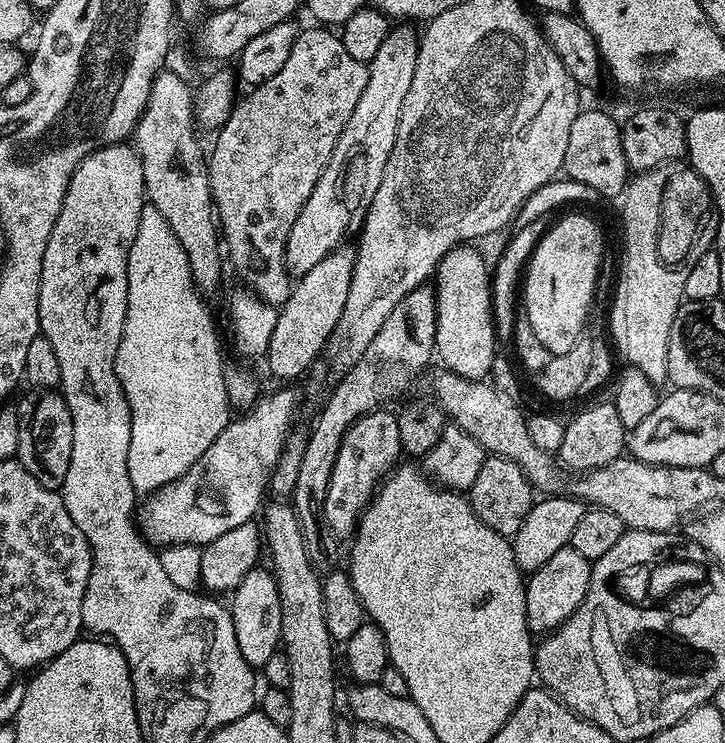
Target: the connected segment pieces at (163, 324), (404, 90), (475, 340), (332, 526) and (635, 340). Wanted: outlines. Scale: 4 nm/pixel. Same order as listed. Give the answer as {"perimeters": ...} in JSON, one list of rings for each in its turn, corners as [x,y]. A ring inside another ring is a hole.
{"perimeters":[[[[145,203],[138,218],[134,246],[130,246],[126,322],[116,355],[118,382],[126,394],[132,419],[128,455],[130,482],[140,494],[152,494],[186,474],[190,466],[194,466],[194,462],[198,462],[198,458],[210,450],[214,438],[222,434],[230,419],[228,391],[224,381],[226,363],[220,353],[216,324],[200,299],[202,296],[192,280],[186,250],[182,250],[178,238],[174,238],[170,222],[158,214],[154,205]]],[[[396,26],[386,34],[386,42],[378,49],[378,54],[369,60],[366,90],[362,90],[362,98],[358,98],[358,106],[354,106],[354,114],[350,114],[350,122],[342,130],[338,142],[334,146],[334,154],[330,154],[330,162],[326,170],[322,170],[322,178],[318,178],[318,186],[314,186],[314,194],[306,198],[306,206],[302,206],[302,214],[290,226],[290,234],[286,238],[284,265],[289,276],[299,278],[305,276],[313,266],[318,266],[326,254],[345,243],[344,235],[354,225],[364,223],[364,215],[372,205],[374,194],[378,194],[378,185],[382,183],[382,174],[386,174],[386,162],[390,162],[390,150],[394,150],[394,142],[398,138],[398,118],[402,118],[402,102],[406,102],[406,94],[410,91],[410,82],[414,79],[416,55],[420,49],[418,32],[412,26]]],[[[457,246],[451,248],[440,260],[434,273],[436,293],[436,350],[435,355],[445,369],[467,380],[483,381],[496,360],[496,326],[492,323],[492,282],[490,268],[484,265],[476,246]]],[[[377,410],[367,412],[352,423],[350,430],[338,446],[338,460],[334,462],[334,472],[330,474],[330,486],[326,490],[323,521],[327,531],[336,536],[351,537],[360,522],[360,515],[376,494],[384,477],[397,467],[402,456],[400,435],[398,434],[397,413]]],[[[659,164],[656,168],[648,168],[644,172],[637,172],[629,179],[624,186],[622,199],[620,204],[620,224],[624,227],[624,253],[620,256],[620,277],[616,280],[616,293],[612,296],[612,312],[610,308],[610,316],[616,320],[620,320],[620,324],[616,324],[610,328],[610,340],[614,345],[615,351],[620,351],[620,356],[624,359],[625,365],[642,370],[642,374],[646,374],[646,378],[650,378],[652,383],[660,386],[668,380],[668,347],[670,346],[670,326],[674,326],[674,318],[676,312],[679,310],[682,301],[684,300],[684,272],[675,268],[668,268],[660,262],[660,255],[658,254],[658,226],[662,218],[662,190],[666,190],[666,182],[670,178],[673,169],[667,164]]]]}

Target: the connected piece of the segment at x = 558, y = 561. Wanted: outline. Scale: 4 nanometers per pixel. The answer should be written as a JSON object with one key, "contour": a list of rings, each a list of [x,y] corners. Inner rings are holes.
{"contour":[[[569,546],[558,550],[558,554],[553,554],[543,566],[538,566],[538,570],[527,577],[524,593],[529,632],[533,634],[554,632],[572,617],[574,610],[578,610],[578,606],[588,593],[592,566],[593,561],[582,558],[578,550]]]}

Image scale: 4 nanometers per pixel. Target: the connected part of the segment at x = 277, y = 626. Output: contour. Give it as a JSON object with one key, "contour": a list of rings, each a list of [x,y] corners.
{"contour":[[[267,567],[251,568],[238,582],[235,592],[231,593],[230,611],[234,622],[234,638],[238,638],[238,650],[242,650],[242,658],[254,670],[263,669],[266,662],[281,647],[282,634],[282,602],[278,594],[276,579]]]}

